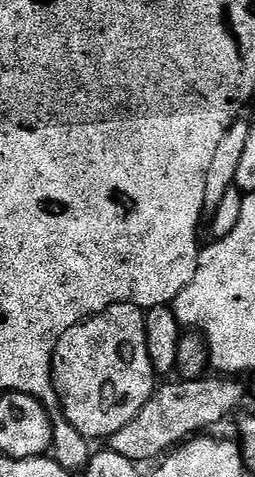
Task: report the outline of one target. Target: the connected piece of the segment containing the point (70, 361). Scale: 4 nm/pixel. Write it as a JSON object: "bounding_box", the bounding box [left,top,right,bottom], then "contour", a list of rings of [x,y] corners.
{"bounding_box":[52,303,158,441],"contour":[[[119,303],[97,315],[91,315],[83,323],[66,329],[54,349],[52,358],[52,386],[54,395],[61,399],[61,408],[68,423],[89,441],[107,440],[109,435],[118,433],[152,399],[158,386],[158,376],[151,364],[147,348],[147,321],[145,312],[133,303]]]}

